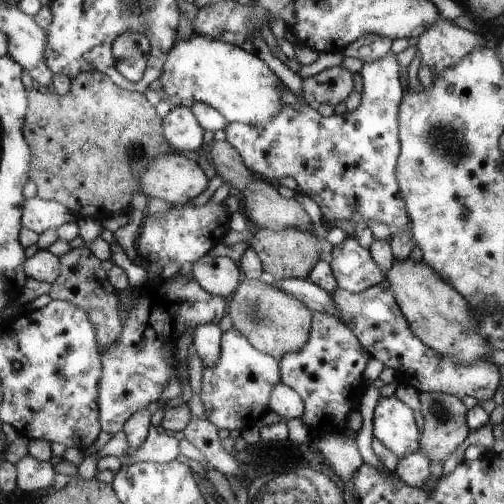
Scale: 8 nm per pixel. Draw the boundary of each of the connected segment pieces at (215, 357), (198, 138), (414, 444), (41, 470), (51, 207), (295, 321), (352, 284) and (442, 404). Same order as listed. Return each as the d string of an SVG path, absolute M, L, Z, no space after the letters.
M198 324L194 330L193 345L204 367L212 368L220 360L222 352L221 336L224 332L217 324Z
M186 106L172 107L163 118L162 132L176 153L194 154L204 142L202 137L205 130L191 109Z
M396 393L379 398L373 413L373 436L399 457L418 450L418 426L412 410Z
M26 455L15 465L17 487L24 492L36 495L36 490L44 490L50 486L54 478L54 468L50 461L40 462L33 456Z
M38 197L26 198L24 202L21 226L38 234L78 220L70 210L59 202L40 200Z
M243 278L228 298L228 311L233 328L247 337L258 349L278 359L306 346L312 334L314 312L296 296L264 280Z
M349 236L333 247L330 266L337 286L351 293L359 293L380 284L385 274L372 260L369 248Z
M432 391L419 393L421 402L421 412L424 417L422 426L421 447L423 453L434 462L443 462L448 458L450 452L454 452L470 434L468 426L468 413L466 406L458 396L446 394L444 392Z

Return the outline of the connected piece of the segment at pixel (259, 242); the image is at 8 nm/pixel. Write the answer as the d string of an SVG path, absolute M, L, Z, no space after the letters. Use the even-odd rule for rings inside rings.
M260 228L251 238L250 248L258 254L264 274L272 275L276 280L285 278L297 278L306 280L310 271L318 264L318 252L316 252L316 238L313 232L304 232L296 228L273 231Z

